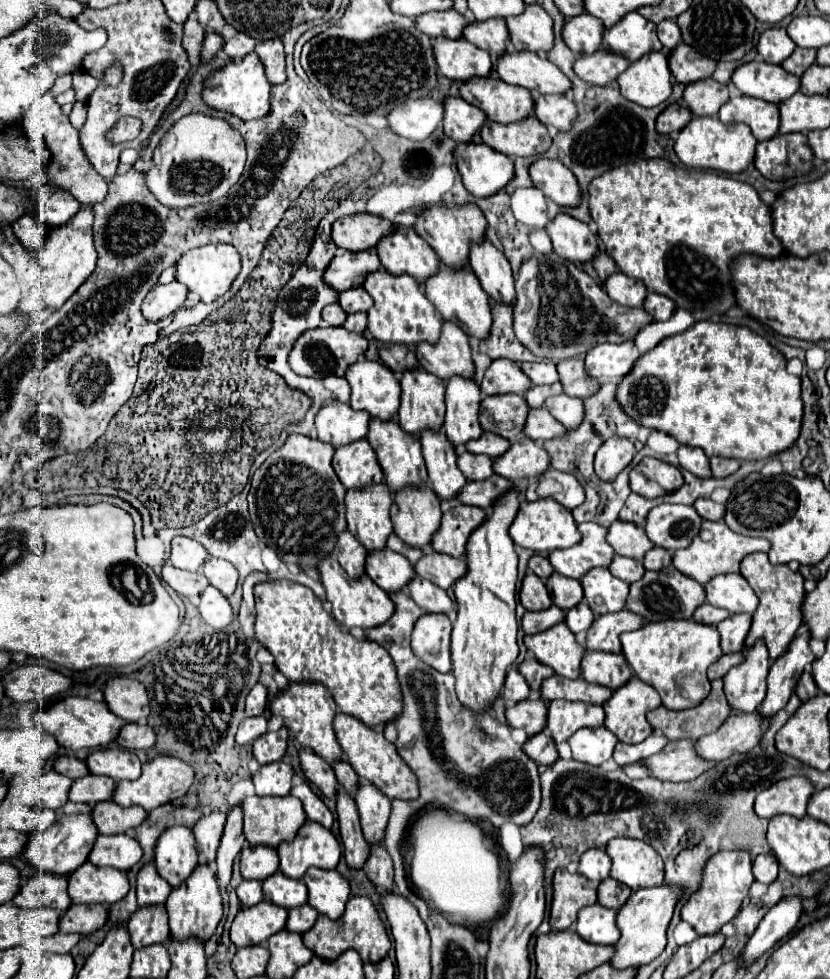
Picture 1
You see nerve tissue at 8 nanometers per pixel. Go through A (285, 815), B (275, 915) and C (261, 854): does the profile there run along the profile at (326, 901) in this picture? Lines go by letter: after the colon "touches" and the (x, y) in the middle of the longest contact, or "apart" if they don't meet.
A: apart
B: apart
C: apart

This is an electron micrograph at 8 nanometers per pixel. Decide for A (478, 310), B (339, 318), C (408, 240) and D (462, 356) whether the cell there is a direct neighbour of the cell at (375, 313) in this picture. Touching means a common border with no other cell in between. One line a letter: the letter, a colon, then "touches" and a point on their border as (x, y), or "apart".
A: touches (432, 304)
B: apart
C: touches (402, 275)
D: touches (432, 343)

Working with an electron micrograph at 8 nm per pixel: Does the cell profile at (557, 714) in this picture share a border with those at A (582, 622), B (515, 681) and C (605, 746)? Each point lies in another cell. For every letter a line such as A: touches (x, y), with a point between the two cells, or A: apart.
A: apart
B: apart
C: touches (584, 727)

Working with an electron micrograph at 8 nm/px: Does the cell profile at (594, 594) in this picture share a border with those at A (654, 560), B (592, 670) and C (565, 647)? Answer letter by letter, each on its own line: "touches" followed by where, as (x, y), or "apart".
A: apart
B: apart
C: apart

